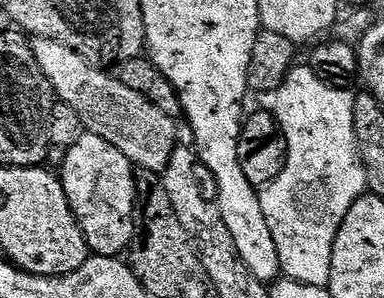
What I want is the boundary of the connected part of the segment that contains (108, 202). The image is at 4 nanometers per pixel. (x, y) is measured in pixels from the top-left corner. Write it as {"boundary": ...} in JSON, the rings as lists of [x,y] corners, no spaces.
{"boundary":[[[83,132],[76,147],[68,151],[60,166],[60,180],[68,203],[78,216],[80,231],[91,254],[118,257],[125,254],[134,238],[134,174],[135,166],[112,143],[100,135]]]}

